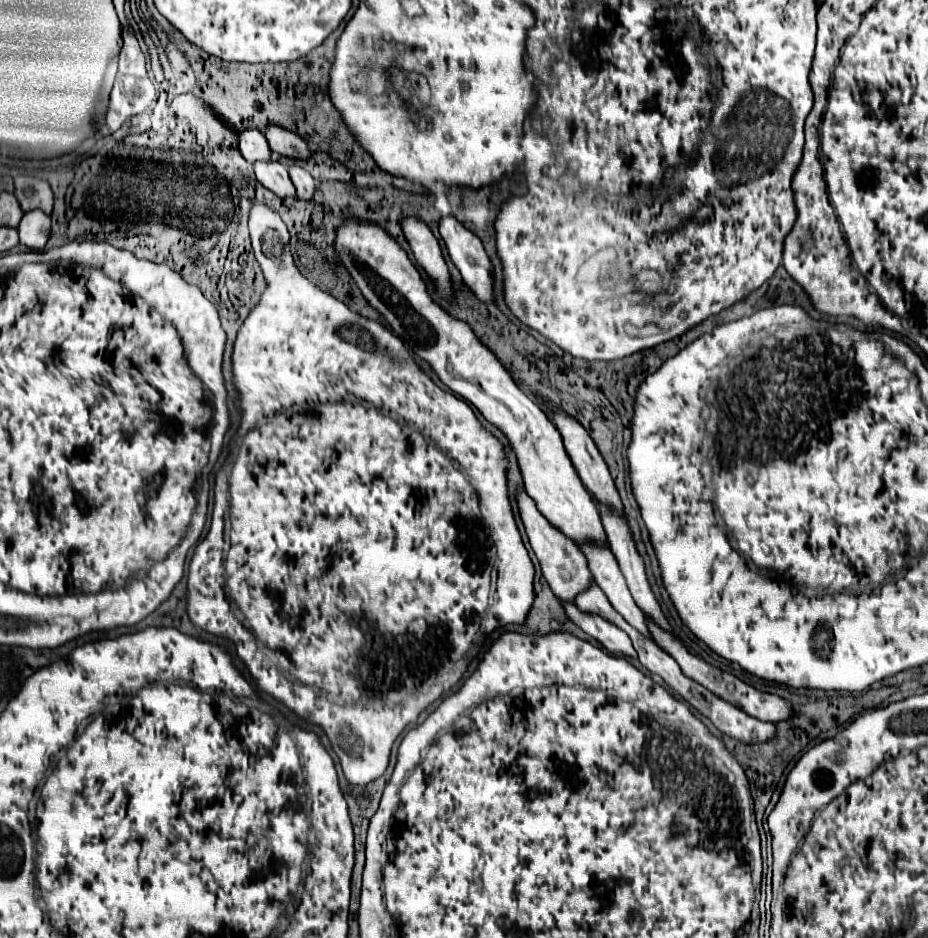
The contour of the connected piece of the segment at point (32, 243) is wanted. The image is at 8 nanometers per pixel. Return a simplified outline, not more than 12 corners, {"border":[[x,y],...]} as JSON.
{"border":[[24,212],[18,234],[24,246],[42,250],[50,234],[50,216]]}

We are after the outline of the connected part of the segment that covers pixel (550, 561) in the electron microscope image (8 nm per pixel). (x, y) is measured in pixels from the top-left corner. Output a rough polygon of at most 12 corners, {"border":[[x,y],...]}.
{"border":[[522,486],[520,518],[542,574],[564,602],[592,574],[582,550],[544,518]]}

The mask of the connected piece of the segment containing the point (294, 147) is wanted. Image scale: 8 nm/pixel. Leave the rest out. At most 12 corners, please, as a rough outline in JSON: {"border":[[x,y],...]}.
{"border":[[268,124],[264,136],[270,150],[308,158],[304,138],[278,124]]}

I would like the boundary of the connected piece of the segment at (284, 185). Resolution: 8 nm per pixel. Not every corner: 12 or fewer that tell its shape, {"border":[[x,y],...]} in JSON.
{"border":[[278,158],[254,162],[260,184],[278,196],[294,196],[294,184]]}

